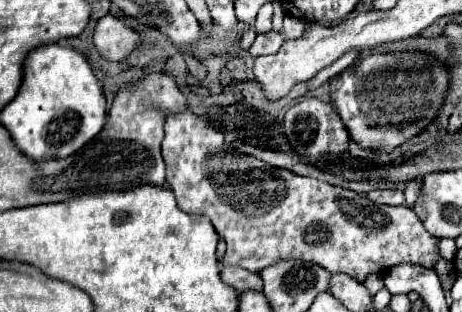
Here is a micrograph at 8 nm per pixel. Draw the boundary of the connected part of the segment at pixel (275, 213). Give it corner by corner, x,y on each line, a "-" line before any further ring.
192,111
166,115
162,157
166,163
166,181
176,195
178,207
184,213
206,215
216,227
216,233
226,239
228,247
222,265
236,265
252,273
260,273
272,263
300,259
318,263
330,273
346,273
358,281
364,281
366,275
384,273
404,261
432,267
438,259
438,239
424,229
416,213
406,205
376,205
364,193
300,177
286,169
272,167
256,157
244,155
222,141
222,131
212,129
206,119
194,115

